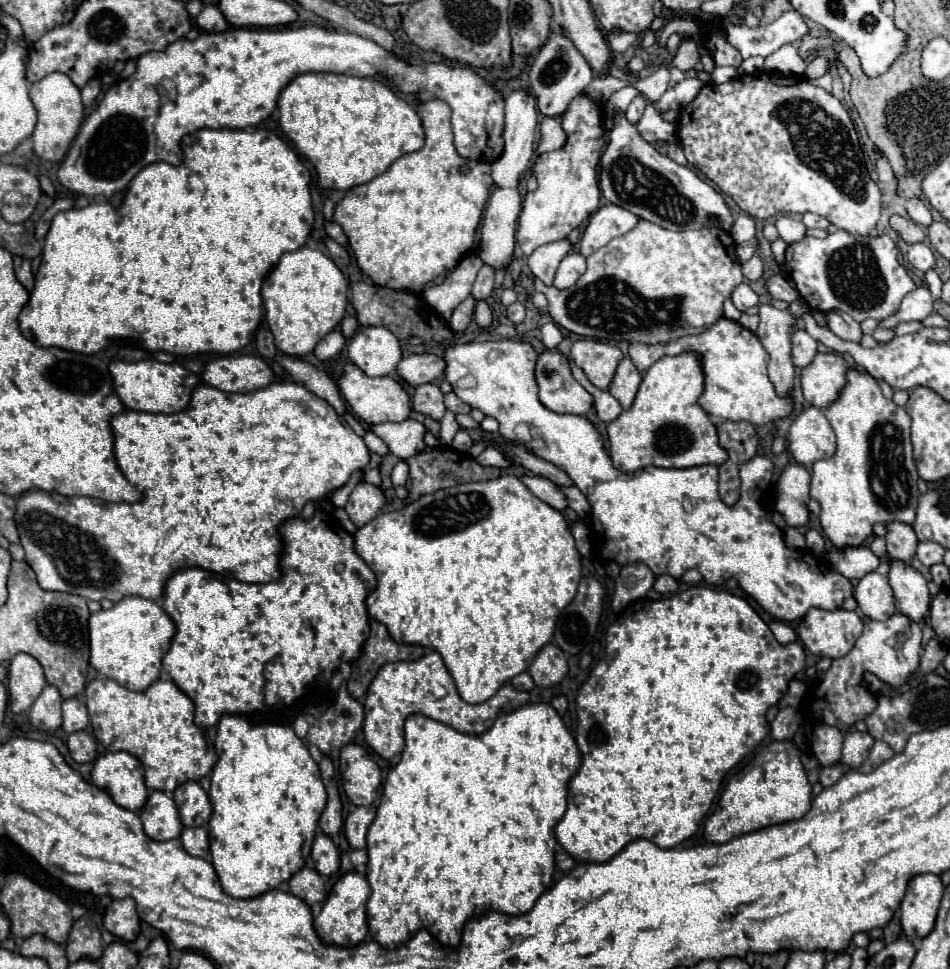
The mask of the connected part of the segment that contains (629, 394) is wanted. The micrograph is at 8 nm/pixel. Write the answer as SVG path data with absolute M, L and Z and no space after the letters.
M624 358L616 368L616 374L614 374L614 380L612 380L608 392L622 404L624 410L628 410L636 398L640 382L642 382L640 370L634 366L634 362L630 358Z

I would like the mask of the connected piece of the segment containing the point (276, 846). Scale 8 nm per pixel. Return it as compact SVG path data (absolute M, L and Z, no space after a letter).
M226 714L220 718L218 722L218 736L216 736L216 742L214 742L214 748L216 748L216 754L218 754L218 762L214 766L214 770L211 773L211 786L208 796L210 796L210 802L214 812L210 816L210 822L208 822L208 828L210 828L210 854L212 854L212 864L214 864L214 870L220 878L220 884L222 884L222 890L232 896L232 898L256 898L260 894L266 894L270 890L276 890L282 882L290 880L304 864L306 864L306 858L310 856L310 848L312 848L312 840L314 840L314 834L316 834L316 826L318 826L318 818L326 806L326 790L324 790L324 784L320 780L320 770L318 770L318 764L310 758L308 754L308 748L306 744L294 734L292 726L286 726L286 724L270 724L270 722L262 722L262 724L256 724L254 726L244 718L244 716L232 716L232 714Z

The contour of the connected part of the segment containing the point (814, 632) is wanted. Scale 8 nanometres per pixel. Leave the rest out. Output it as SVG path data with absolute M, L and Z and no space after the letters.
M810 608L798 626L798 638L816 656L842 658L846 656L858 636L862 634L862 620L856 612L836 608L832 612Z

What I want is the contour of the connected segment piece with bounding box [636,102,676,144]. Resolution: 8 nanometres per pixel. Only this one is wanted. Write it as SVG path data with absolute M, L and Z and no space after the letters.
M652 102L646 106L642 118L636 124L636 130L650 144L654 144L656 140L666 140L666 142L674 142L676 140L676 126L664 122L660 112L652 106Z

